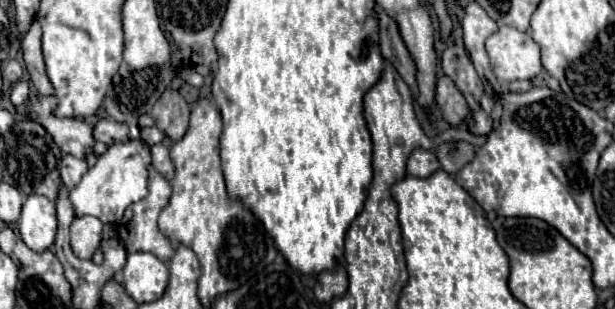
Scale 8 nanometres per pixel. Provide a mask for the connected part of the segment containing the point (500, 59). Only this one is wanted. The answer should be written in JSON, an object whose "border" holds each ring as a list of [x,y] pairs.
{"border":[[[499,27],[485,43],[493,73],[501,83],[515,79],[533,79],[539,75],[541,57],[539,45],[529,33],[521,33],[513,27]]]}

